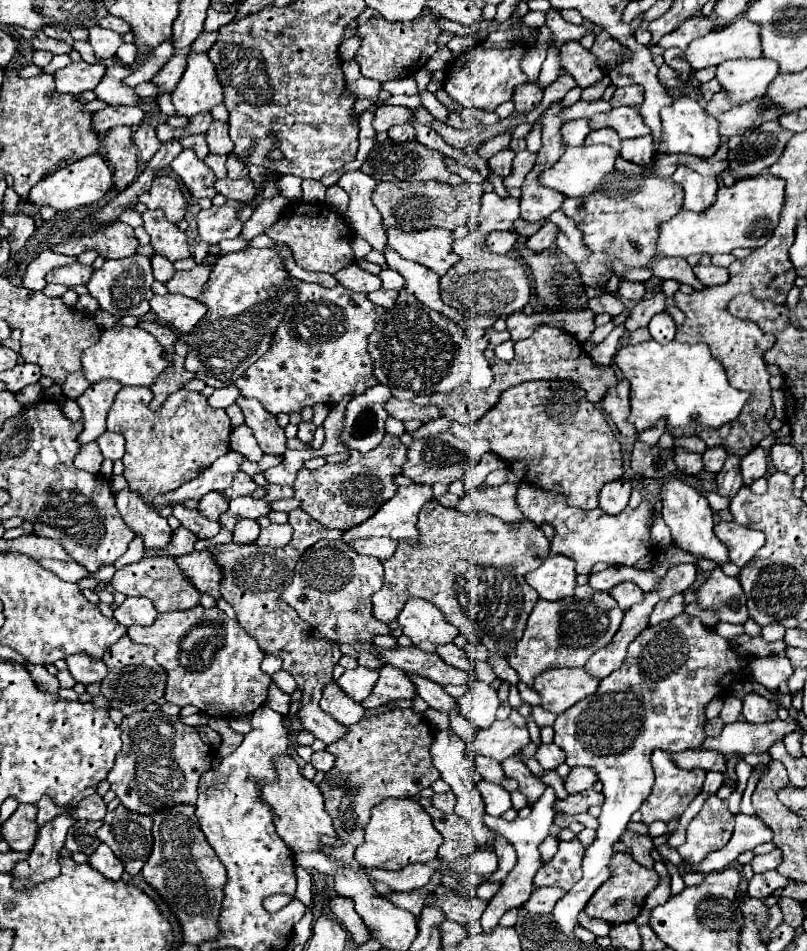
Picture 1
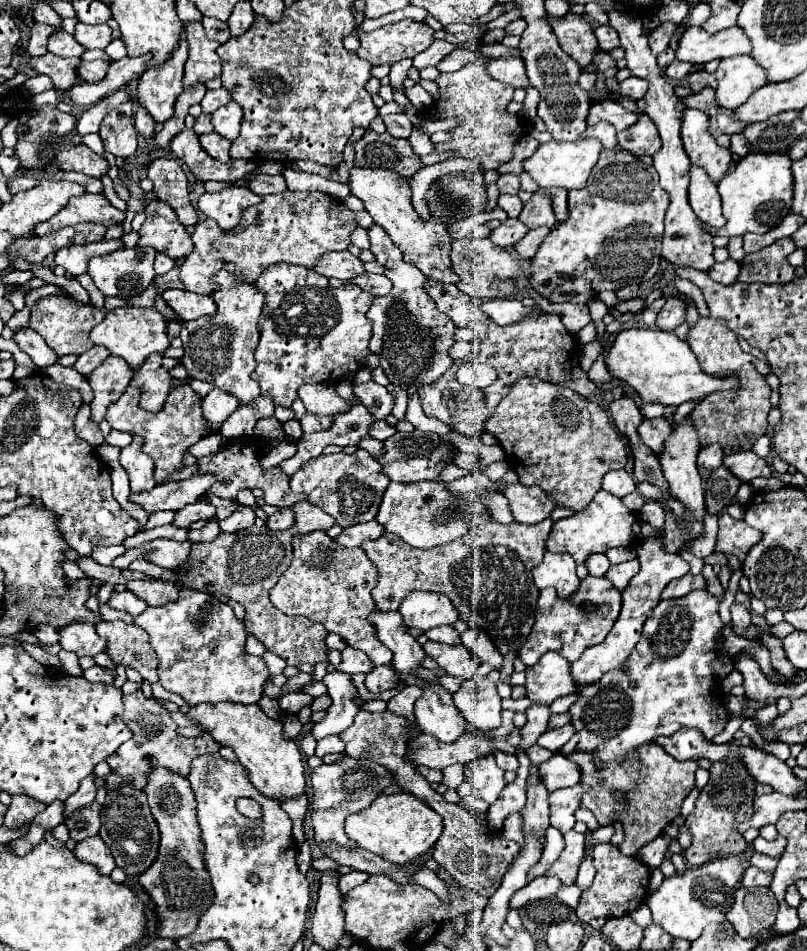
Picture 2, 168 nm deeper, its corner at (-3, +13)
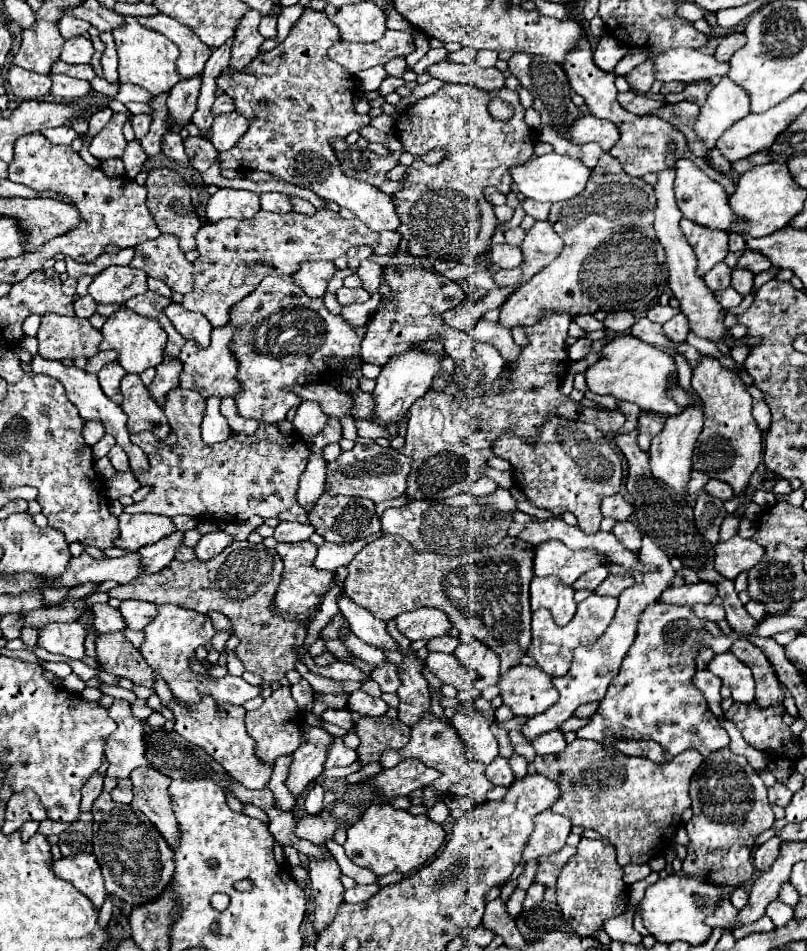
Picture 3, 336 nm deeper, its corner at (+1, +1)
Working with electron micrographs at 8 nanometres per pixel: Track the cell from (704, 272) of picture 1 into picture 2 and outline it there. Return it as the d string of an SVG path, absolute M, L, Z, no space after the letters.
M728 258L726 262L716 262L716 264L708 270L710 278L716 280L716 282L722 282L722 284L732 284L732 282L736 282L738 272L740 272L740 264L738 264L736 260L732 260L732 258Z

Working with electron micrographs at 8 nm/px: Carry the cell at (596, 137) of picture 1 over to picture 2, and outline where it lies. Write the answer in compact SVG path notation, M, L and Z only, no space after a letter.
M598 122L598 124L594 124L594 126L588 126L582 136L584 136L584 138L586 138L586 136L598 138L604 148L612 148L612 146L618 144L618 142L616 142L616 128L614 128L610 122Z

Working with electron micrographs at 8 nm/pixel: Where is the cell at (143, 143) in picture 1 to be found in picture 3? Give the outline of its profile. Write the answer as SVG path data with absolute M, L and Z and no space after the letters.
M138 114L138 116L132 116L132 118L130 118L130 124L132 124L134 134L136 134L136 140L140 140L142 136L148 134L150 122L152 122L152 118L150 118L148 114Z

